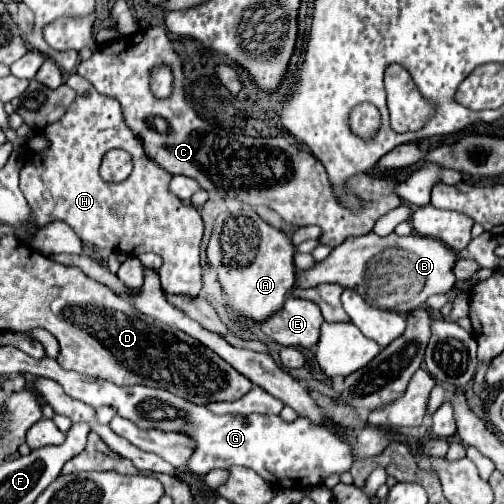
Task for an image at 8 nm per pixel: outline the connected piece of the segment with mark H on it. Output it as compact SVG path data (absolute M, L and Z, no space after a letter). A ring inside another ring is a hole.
M74 74L74 90L80 102L70 106L68 124L46 126L42 136L48 140L48 148L42 152L24 150L22 154L20 190L34 216L34 226L64 220L84 244L124 254L136 254L142 246L142 254L160 254L164 258L164 266L158 273L162 290L166 290L166 294L186 296L188 300L196 298L202 290L202 216L194 206L184 206L168 192L172 174L146 158L142 142L126 126L116 98L98 94L94 86L78 74ZM84 92L88 92L88 96L84 96ZM112 148L130 152L134 160L130 178L120 184L100 178L100 162Z

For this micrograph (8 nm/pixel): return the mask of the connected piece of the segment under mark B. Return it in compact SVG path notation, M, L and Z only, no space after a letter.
M370 232L358 238L348 238L344 244L336 246L330 258L316 264L314 270L306 270L300 274L298 286L310 288L322 282L334 282L342 288L360 290L360 294L366 296L366 302L374 306L394 312L410 312L414 308L420 308L430 296L450 292L456 282L456 260L458 254L436 238L426 238L418 234L390 234L380 238Z

